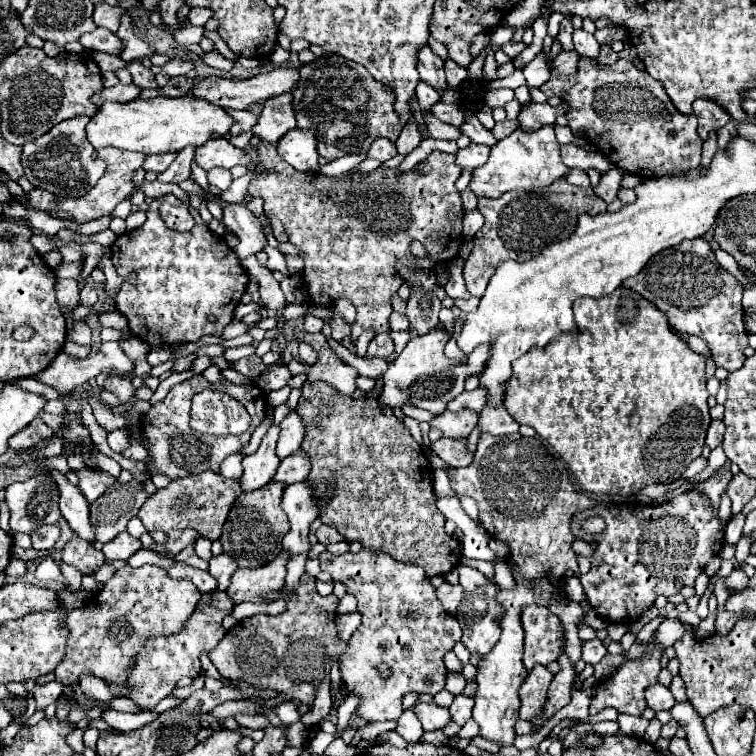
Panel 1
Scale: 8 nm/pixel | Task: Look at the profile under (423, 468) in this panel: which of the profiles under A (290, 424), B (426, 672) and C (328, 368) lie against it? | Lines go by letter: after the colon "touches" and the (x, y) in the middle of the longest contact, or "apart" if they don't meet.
A: touches (304, 425)
B: touches (399, 560)
C: touches (330, 385)

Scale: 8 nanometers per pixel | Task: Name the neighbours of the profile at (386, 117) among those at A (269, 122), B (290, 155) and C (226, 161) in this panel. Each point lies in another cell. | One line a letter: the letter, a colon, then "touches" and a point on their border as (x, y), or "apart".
A: touches (293, 109)
B: touches (316, 137)
C: apart

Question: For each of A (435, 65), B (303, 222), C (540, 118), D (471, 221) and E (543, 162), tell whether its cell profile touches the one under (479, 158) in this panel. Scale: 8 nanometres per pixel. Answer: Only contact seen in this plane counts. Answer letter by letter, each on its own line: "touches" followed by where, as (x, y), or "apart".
A: apart
B: touches (457, 163)
C: apart
D: apart
E: touches (486, 160)

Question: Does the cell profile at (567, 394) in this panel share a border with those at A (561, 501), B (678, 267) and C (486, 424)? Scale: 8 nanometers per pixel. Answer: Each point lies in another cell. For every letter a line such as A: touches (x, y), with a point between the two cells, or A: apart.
A: touches (565, 463)
B: touches (653, 304)
C: touches (510, 414)

